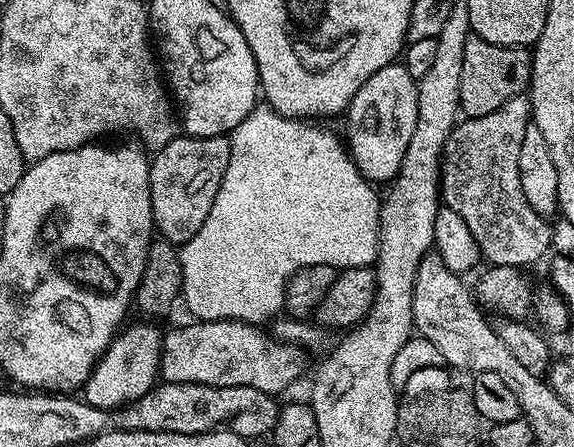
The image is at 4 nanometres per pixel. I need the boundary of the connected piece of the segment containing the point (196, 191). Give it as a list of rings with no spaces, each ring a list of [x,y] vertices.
[[[179,135],[172,139],[172,143],[168,143],[153,154],[150,162],[150,198],[152,199],[152,215],[154,216],[155,230],[157,230],[165,240],[171,241],[172,244],[182,247],[185,246],[188,239],[192,239],[192,235],[196,235],[196,231],[200,231],[200,227],[204,227],[204,219],[208,219],[208,211],[212,211],[212,203],[220,191],[220,183],[224,179],[224,171],[228,171],[231,152],[232,141],[231,138],[226,135],[220,137],[191,137],[189,135]]]

